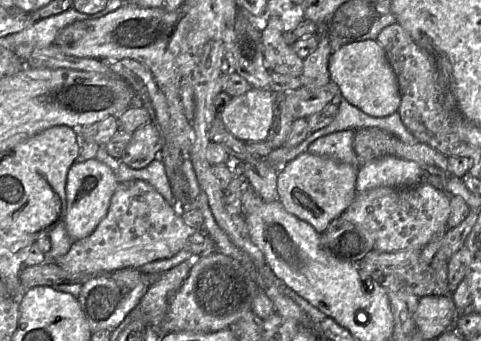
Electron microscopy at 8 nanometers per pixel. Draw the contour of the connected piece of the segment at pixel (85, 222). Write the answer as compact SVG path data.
M96 158L72 165L66 182L67 212L63 222L73 241L81 240L93 233L107 215L118 184L115 173Z

